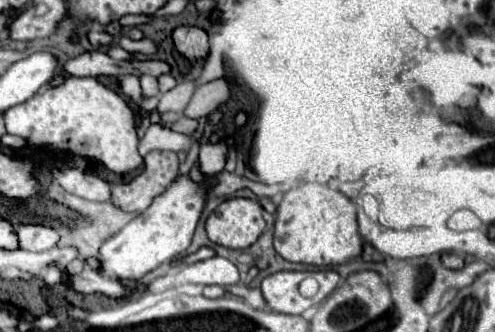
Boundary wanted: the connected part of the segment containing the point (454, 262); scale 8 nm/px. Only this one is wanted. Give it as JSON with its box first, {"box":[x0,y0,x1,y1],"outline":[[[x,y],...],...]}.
{"box":[441,253,465,269],"outline":[[[443,253],[443,255],[441,255],[441,261],[443,261],[443,265],[449,267],[449,269],[463,269],[463,265],[465,265],[463,257],[461,257],[461,255],[455,255],[455,253]]]}

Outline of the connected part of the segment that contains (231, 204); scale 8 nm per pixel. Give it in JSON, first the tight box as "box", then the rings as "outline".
{"box":[207,199,265,249],"outline":[[[225,199],[207,219],[207,235],[229,249],[247,249],[265,229],[263,209],[253,199]]]}

